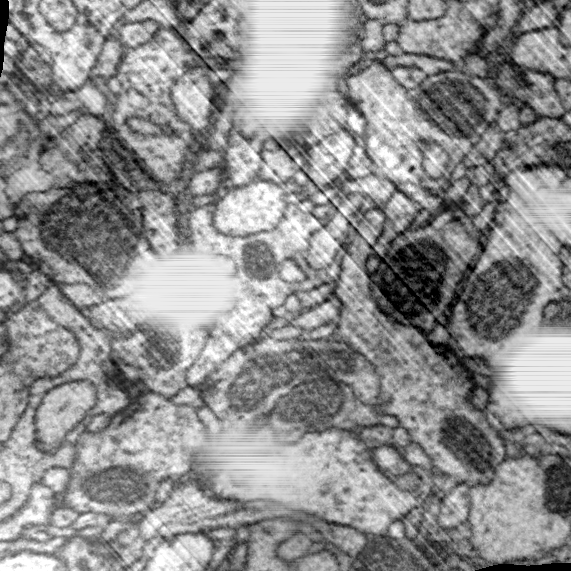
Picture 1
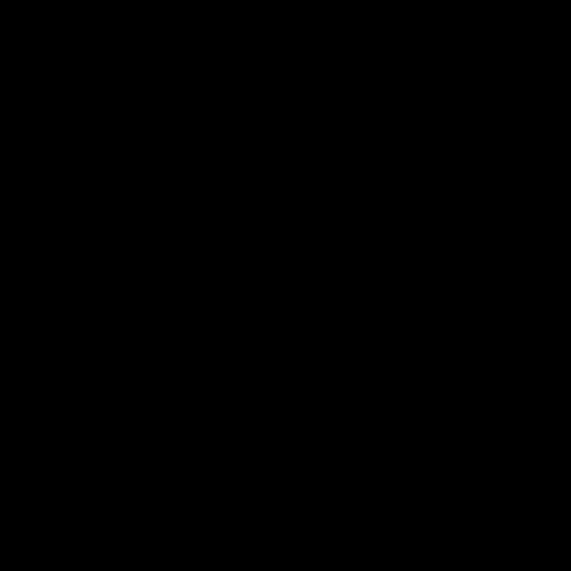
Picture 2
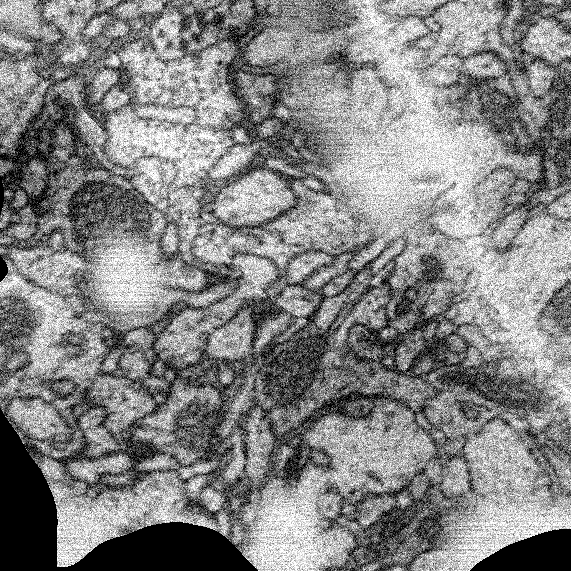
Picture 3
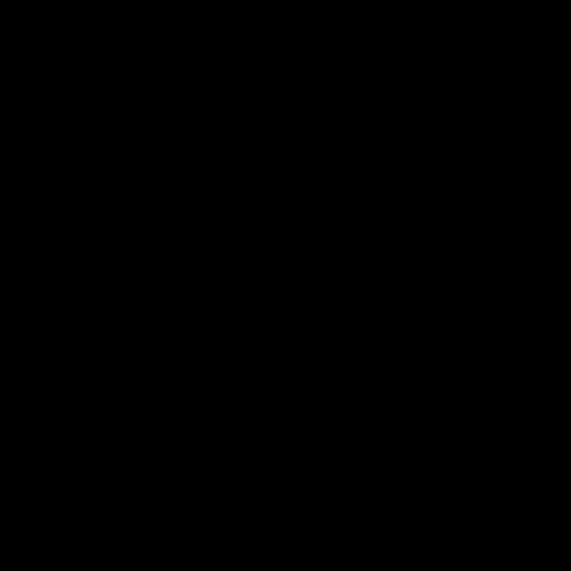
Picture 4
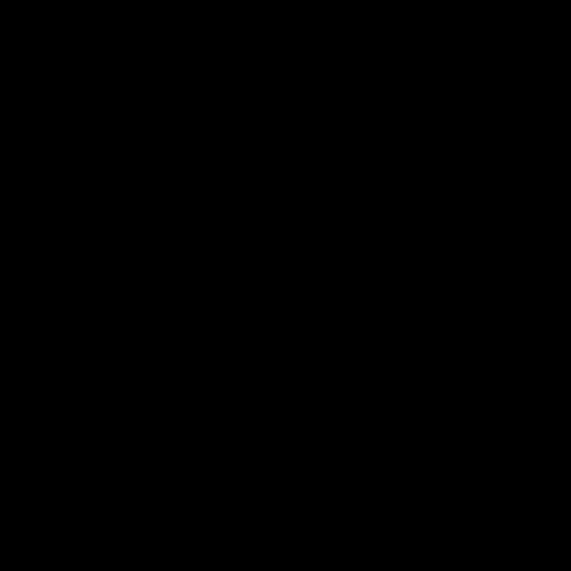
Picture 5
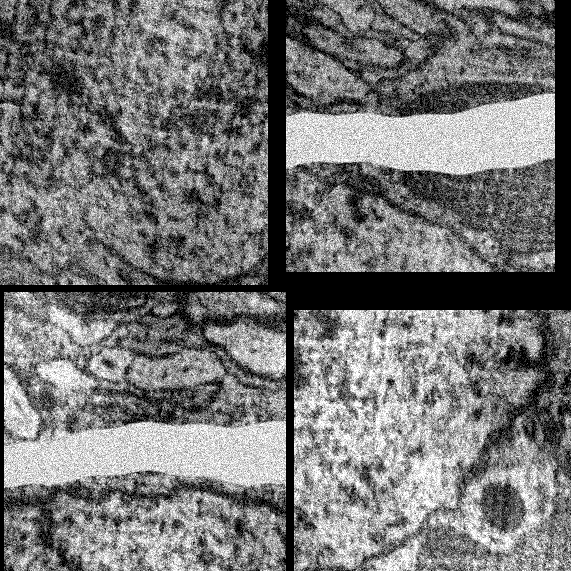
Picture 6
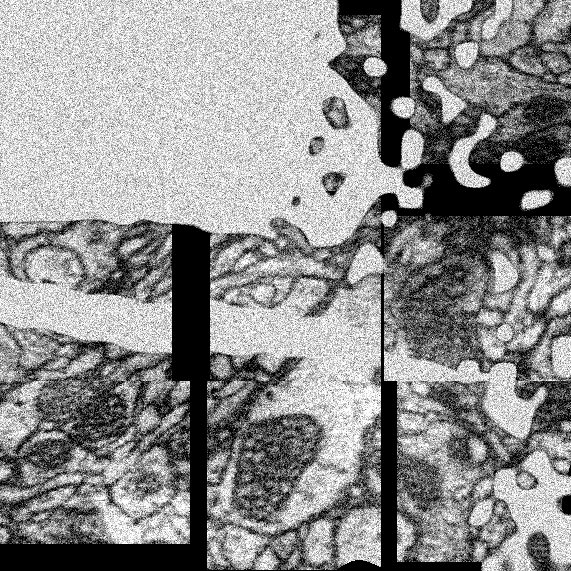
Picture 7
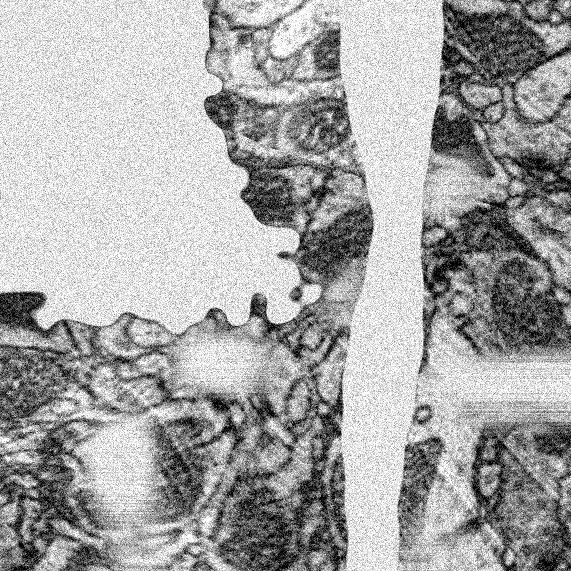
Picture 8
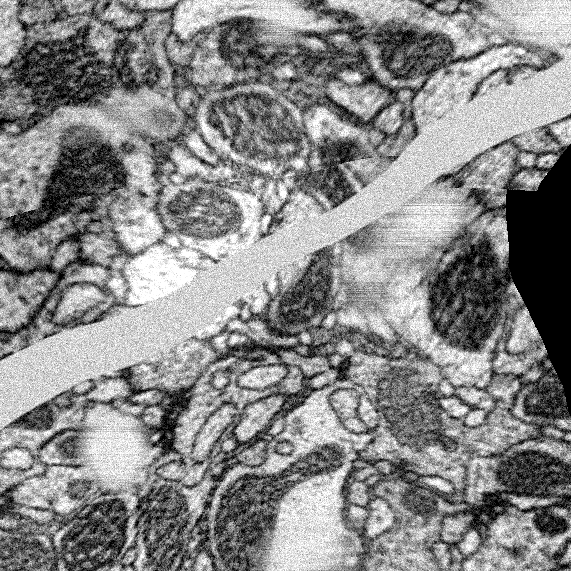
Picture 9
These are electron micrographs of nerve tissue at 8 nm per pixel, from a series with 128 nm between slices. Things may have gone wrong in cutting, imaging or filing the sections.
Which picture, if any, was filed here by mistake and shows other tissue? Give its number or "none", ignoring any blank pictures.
6

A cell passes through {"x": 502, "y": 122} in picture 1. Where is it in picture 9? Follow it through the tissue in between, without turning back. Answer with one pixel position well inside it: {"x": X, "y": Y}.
{"x": 389, "y": 119}

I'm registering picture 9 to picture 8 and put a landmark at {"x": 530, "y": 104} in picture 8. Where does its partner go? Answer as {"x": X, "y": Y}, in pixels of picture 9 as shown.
{"x": 435, "y": 107}

